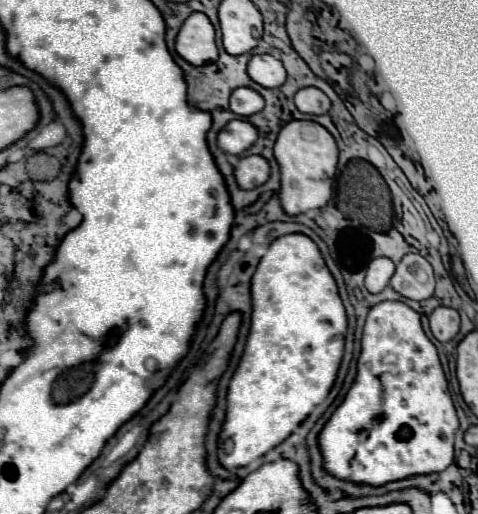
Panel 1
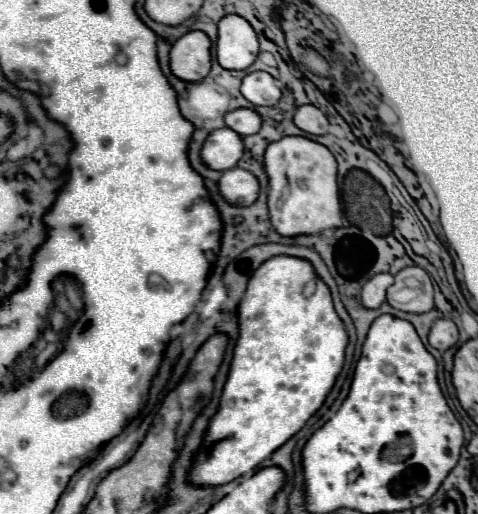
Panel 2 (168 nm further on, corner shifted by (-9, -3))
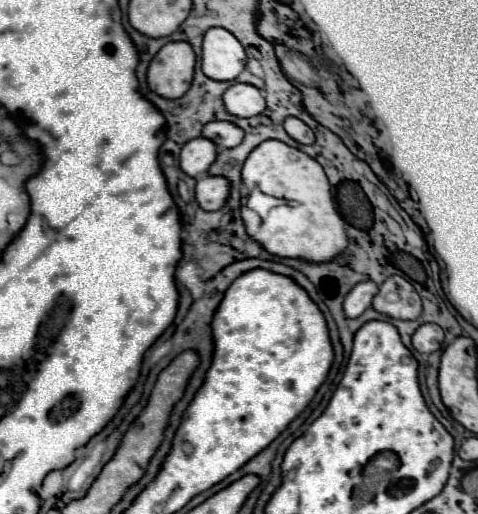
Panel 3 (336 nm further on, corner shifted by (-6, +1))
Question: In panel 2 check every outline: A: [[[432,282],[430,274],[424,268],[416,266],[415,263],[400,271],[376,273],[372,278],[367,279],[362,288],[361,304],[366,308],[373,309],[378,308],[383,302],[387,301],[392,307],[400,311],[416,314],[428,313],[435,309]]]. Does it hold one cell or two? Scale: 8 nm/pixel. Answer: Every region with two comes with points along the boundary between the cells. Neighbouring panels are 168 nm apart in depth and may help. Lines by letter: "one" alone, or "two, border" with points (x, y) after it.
A: two, border (394, 272), (394, 278), (386, 290), (387, 300)

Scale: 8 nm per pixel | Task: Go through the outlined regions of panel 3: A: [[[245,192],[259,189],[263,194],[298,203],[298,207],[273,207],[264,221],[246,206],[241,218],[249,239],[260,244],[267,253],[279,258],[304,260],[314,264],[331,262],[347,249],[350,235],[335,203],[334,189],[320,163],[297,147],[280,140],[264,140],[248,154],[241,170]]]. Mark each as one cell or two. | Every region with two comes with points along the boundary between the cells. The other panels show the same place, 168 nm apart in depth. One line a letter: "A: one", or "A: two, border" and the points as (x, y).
A: one

